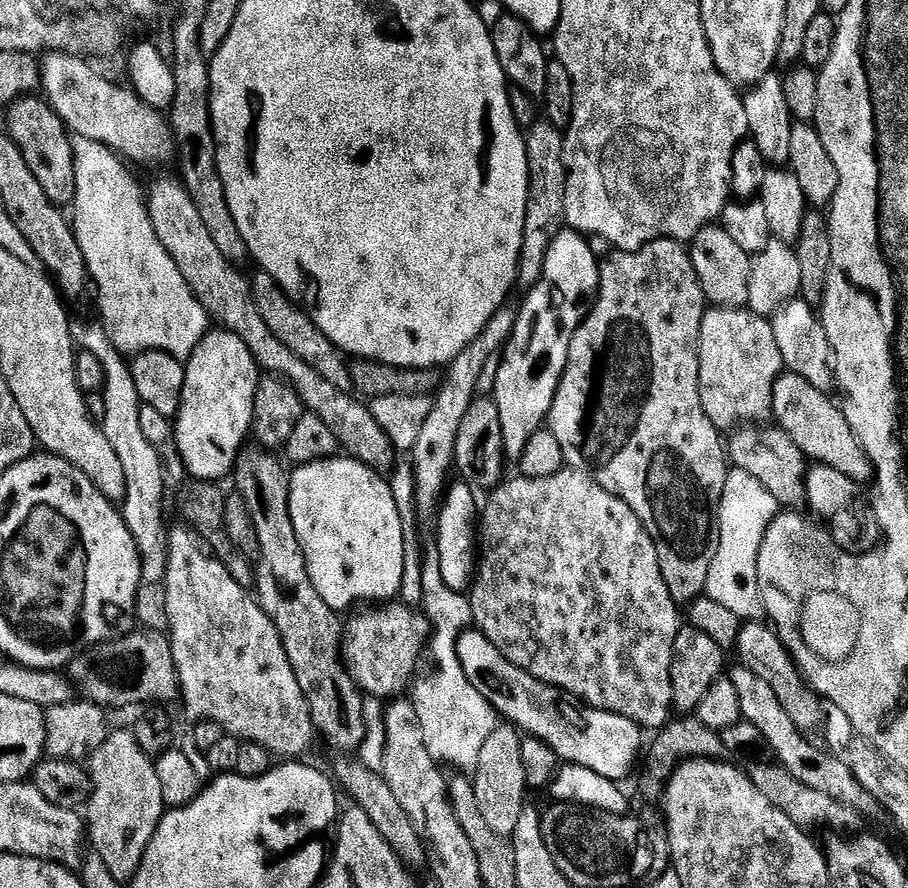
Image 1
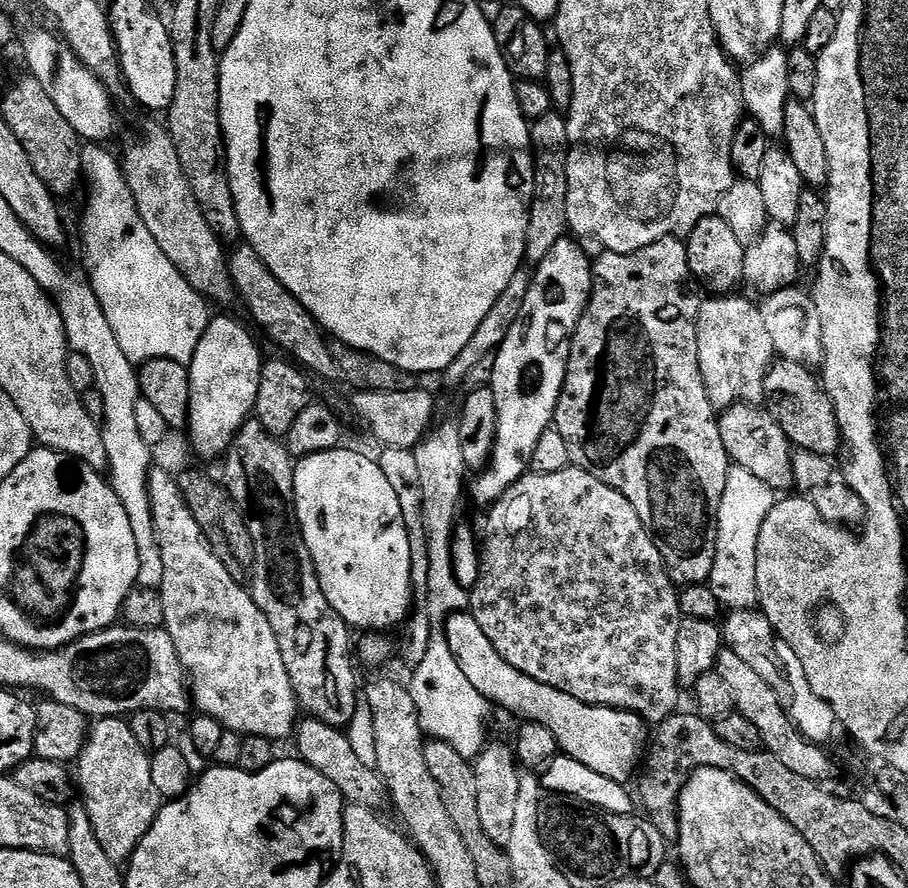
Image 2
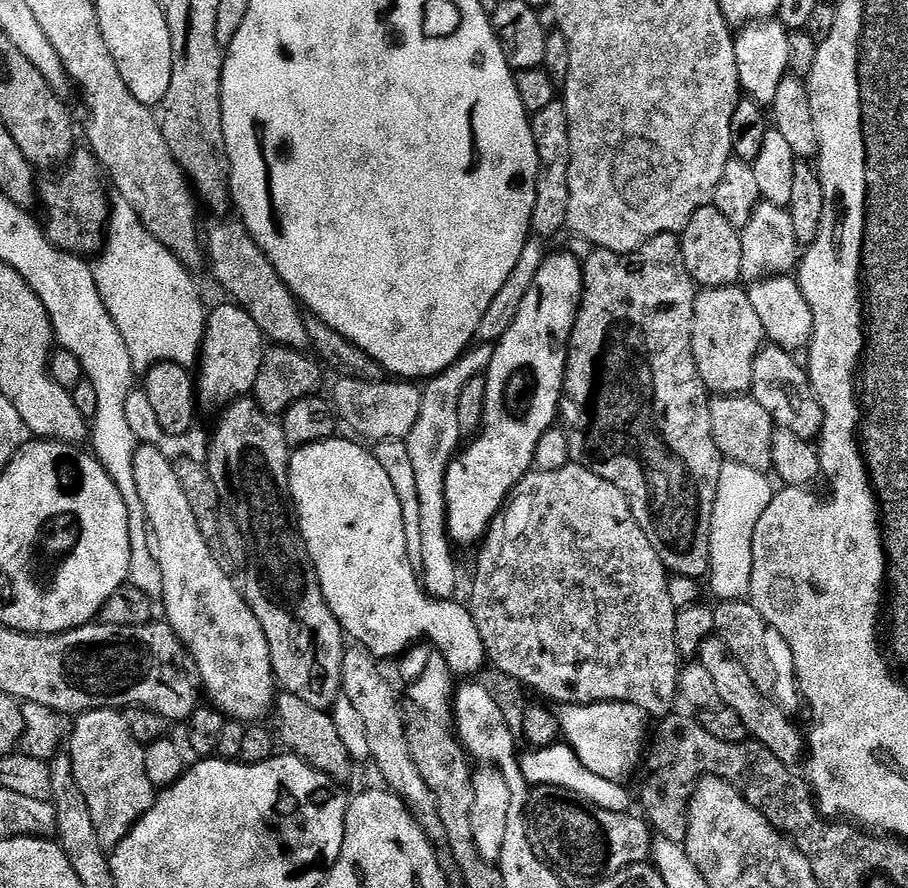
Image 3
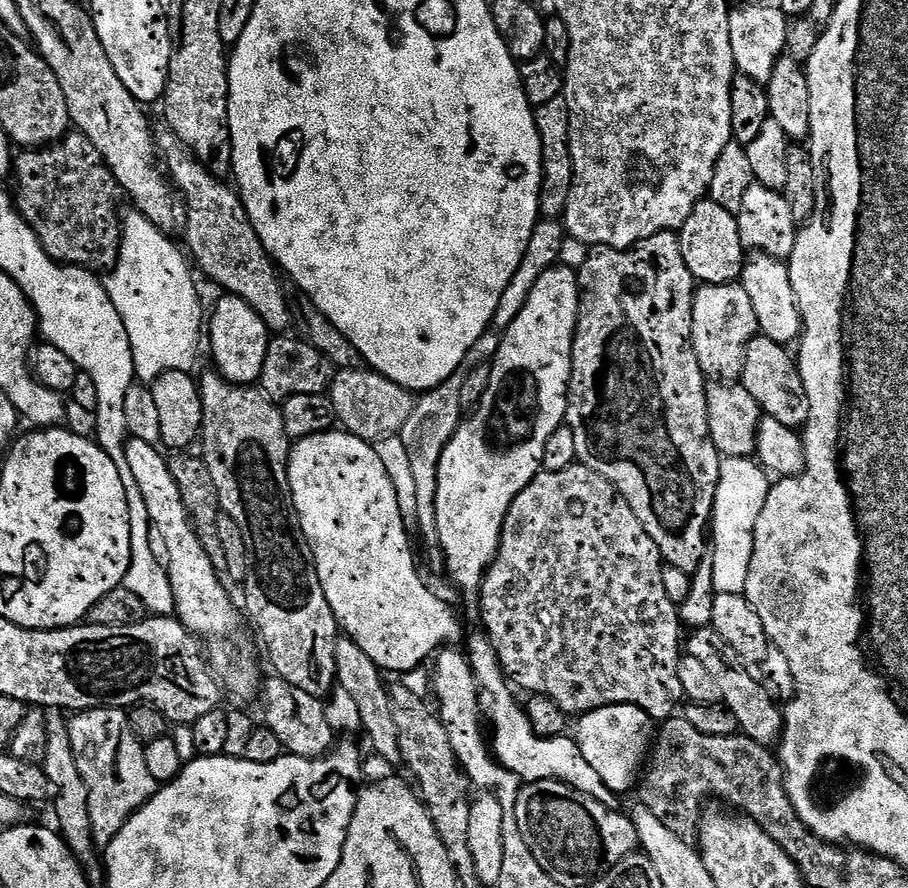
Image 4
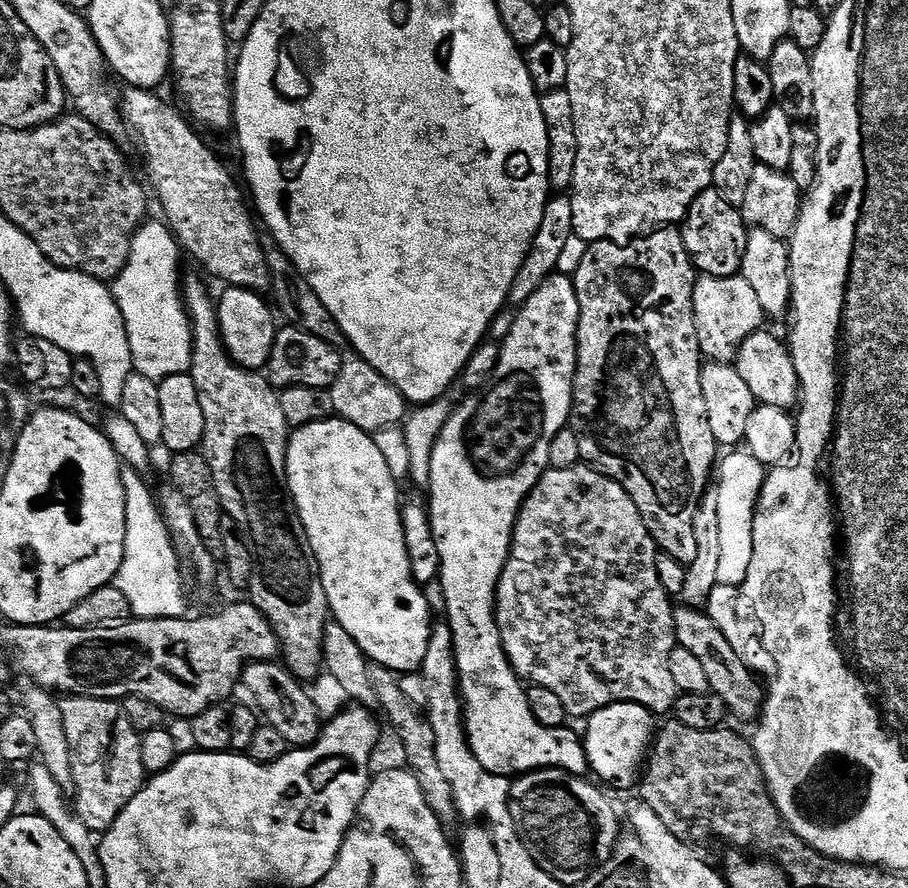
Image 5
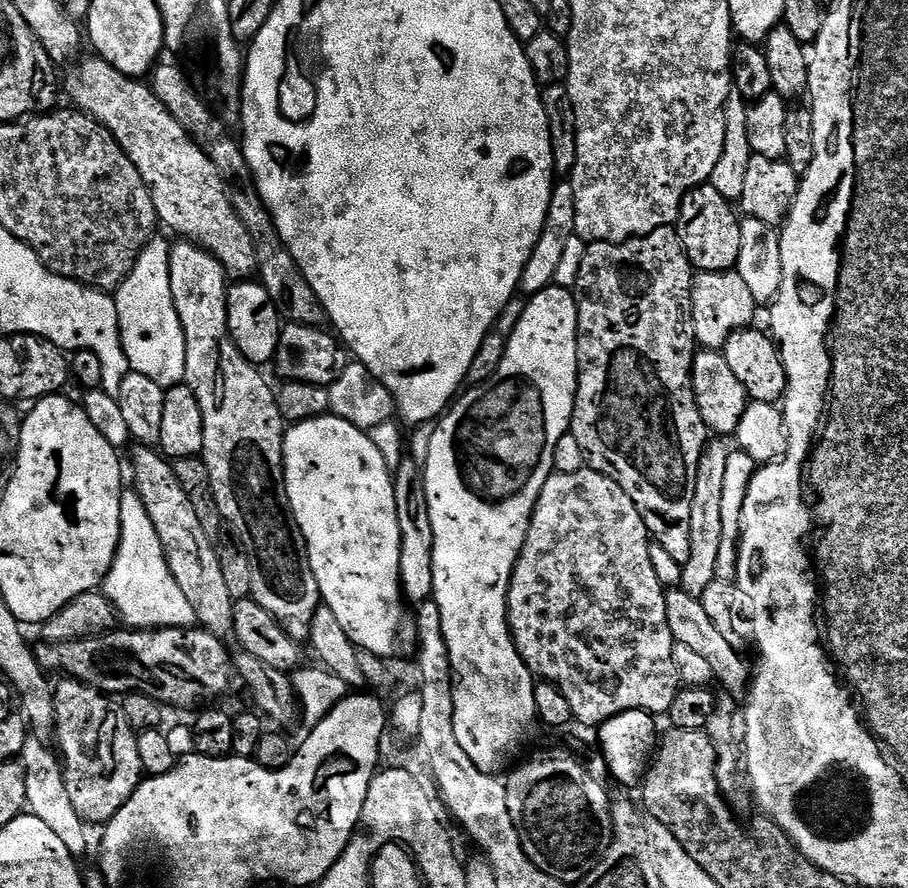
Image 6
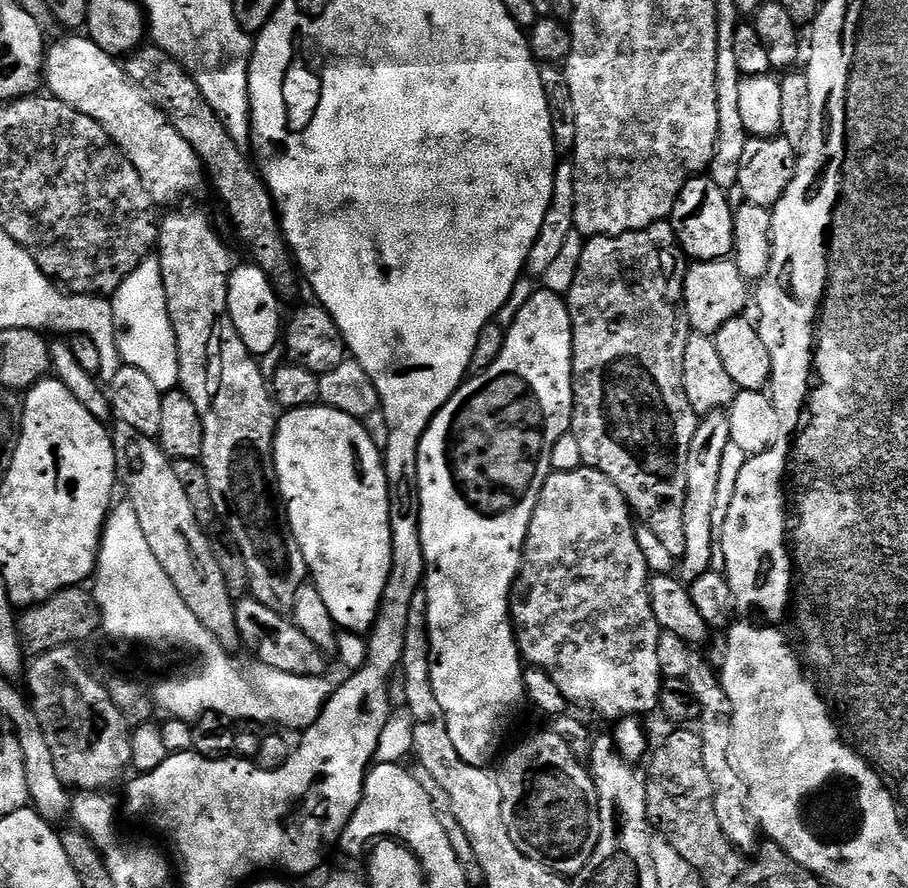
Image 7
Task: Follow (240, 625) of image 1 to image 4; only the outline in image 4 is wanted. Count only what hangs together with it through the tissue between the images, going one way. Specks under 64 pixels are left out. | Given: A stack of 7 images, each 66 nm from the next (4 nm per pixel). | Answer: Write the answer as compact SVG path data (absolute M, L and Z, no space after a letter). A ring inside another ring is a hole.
M131 437L125 443L123 463L130 480L132 475L131 483L140 492L142 502L146 502L149 525L158 537L168 569L170 590L174 596L174 615L198 638L203 637L203 632L212 632L208 636L208 644L206 640L206 655L219 683L227 691L229 688L232 692L248 692L252 687L257 687L258 678L256 680L256 660L252 657L252 648L243 640L243 634L236 632L240 628L240 616L242 620L241 609L237 601L235 604L228 597L220 581L223 580L221 573L210 562L198 534L192 528L192 519L182 502L178 482L174 482L174 474L170 474L167 459L158 451L156 446Z

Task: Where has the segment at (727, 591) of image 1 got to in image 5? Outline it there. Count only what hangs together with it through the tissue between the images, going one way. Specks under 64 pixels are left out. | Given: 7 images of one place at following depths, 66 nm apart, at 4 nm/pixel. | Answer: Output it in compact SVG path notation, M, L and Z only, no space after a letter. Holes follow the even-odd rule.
M732 450L728 457L721 459L718 464L718 480L720 485L715 485L718 494L718 578L716 583L734 586L739 589L744 584L746 570L750 570L750 558L754 558L754 514L760 491L764 485L766 465L752 456L748 450Z

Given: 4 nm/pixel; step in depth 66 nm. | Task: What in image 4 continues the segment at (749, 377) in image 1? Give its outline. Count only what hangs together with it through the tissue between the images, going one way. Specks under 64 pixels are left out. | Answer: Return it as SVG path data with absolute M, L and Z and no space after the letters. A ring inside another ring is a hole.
M743 283L700 284L692 297L692 345L698 358L698 366L705 377L719 378L724 382L736 382L744 375L748 343L758 335L754 306L750 306L750 294L746 294Z

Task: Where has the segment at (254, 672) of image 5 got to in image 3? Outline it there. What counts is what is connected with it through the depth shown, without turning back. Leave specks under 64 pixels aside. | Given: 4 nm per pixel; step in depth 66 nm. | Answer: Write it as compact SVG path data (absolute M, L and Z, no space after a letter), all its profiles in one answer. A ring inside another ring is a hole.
M283 691L277 695L274 705L275 716L278 726L277 735L283 747L285 744L289 748L287 751L295 759L304 760L310 767L318 769L319 772L337 782L345 782L344 780L351 778L354 761L347 753L335 722L325 709L309 706L307 702L302 702L302 698Z

